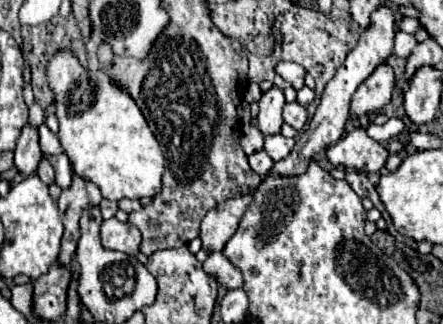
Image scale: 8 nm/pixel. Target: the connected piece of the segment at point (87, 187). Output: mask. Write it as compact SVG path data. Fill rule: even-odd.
M74 175L74 185L70 189L64 189L58 207L60 207L60 217L64 225L64 237L62 237L62 251L58 257L58 263L70 267L76 243L78 243L78 217L82 209L88 209L90 205L98 205L102 199L100 189L94 183L82 181L80 177Z

